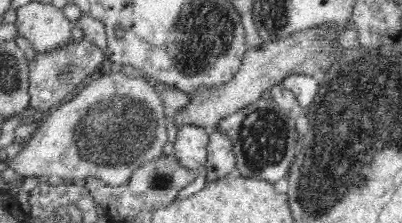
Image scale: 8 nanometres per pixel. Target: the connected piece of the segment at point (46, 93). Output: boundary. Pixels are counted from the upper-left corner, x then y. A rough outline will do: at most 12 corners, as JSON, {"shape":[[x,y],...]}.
{"shape":[[84,38],[29,61],[29,108],[47,114],[100,67]]}

